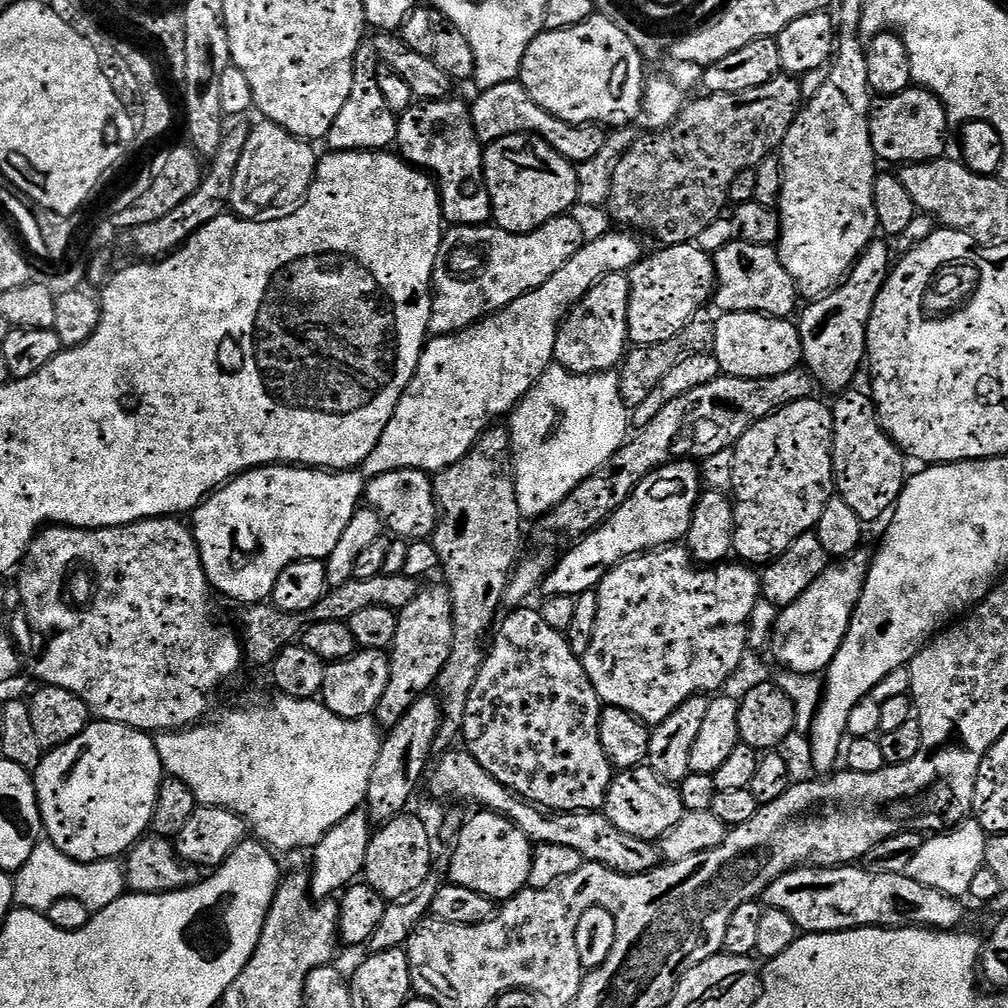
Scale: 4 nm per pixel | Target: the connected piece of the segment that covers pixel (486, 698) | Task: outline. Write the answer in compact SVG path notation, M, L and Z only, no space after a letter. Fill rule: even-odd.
M520 606L509 611L512 613L508 617L505 615L499 621L498 627L491 637L490 647L487 649L484 664L478 674L478 682L474 682L474 690L470 690L470 698L466 702L463 743L468 743L465 744L467 752L476 759L478 766L482 766L482 770L486 770L495 780L502 782L507 788L511 788L516 795L524 797L529 804L535 804L550 812L594 812L603 809L604 803L608 801L608 788L612 785L614 769L611 762L608 761L606 750L602 750L600 741L600 709L602 707L600 695L596 693L586 674L583 659L576 656L574 650L570 650L567 635L546 626L539 611L535 607L528 607Z

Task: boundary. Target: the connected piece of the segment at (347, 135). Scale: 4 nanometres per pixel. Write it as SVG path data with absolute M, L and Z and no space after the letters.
M370 42L361 44L356 55L354 66L354 86L350 90L350 98L346 98L346 106L334 118L334 126L330 126L326 137L327 147L334 152L379 152L388 150L396 142L397 113L386 106L386 98L378 87L378 70L381 62L374 46Z

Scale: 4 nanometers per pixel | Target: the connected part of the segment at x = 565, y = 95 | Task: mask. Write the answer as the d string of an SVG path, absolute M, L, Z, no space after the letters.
M593 14L578 26L553 32L545 30L535 36L522 58L518 83L524 87L526 94L530 94L530 98L534 98L534 102L538 102L538 106L542 106L542 110L554 114L554 118L562 118L562 122L603 126L605 129L624 128L632 119L640 116L646 83L644 68L644 57L615 22L608 17Z

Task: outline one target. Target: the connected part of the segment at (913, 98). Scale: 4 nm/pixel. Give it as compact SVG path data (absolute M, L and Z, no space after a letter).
M913 86L893 96L877 99L868 125L877 161L903 166L938 160L945 155L944 139L950 127L948 112L943 102L927 88Z

